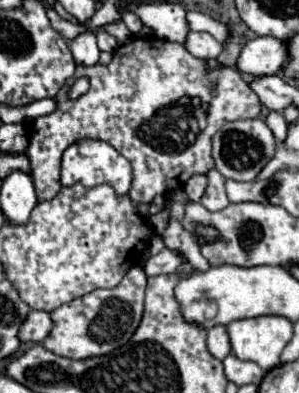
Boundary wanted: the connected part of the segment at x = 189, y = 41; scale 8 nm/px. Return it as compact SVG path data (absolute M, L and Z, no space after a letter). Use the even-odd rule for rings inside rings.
M189 33L183 45L191 55L201 59L217 59L223 51L221 43L209 33Z

